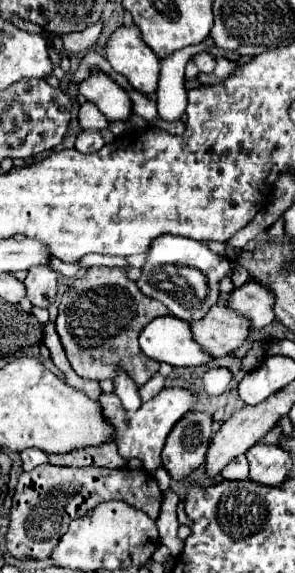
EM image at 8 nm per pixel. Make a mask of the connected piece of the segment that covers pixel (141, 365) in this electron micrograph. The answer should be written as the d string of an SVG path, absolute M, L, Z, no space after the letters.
M91 267L63 293L55 327L79 377L95 381L113 379L113 365L119 365L137 385L143 385L157 371L159 363L141 353L137 337L151 319L161 315L169 315L169 309L145 297L119 267Z

